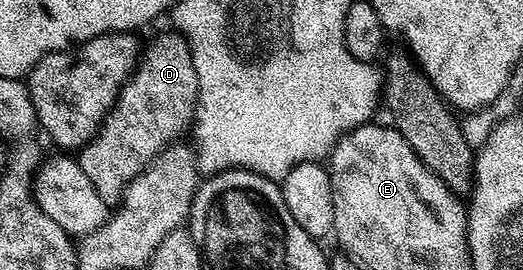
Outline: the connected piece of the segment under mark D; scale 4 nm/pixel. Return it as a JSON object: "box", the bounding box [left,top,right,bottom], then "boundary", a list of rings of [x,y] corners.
{"box":[76,32,199,206],"boundary":[[[168,32],[144,46],[136,69],[121,88],[101,130],[76,154],[79,167],[83,167],[107,206],[120,205],[126,187],[195,120],[199,75],[195,75],[191,47],[180,33]]]}

